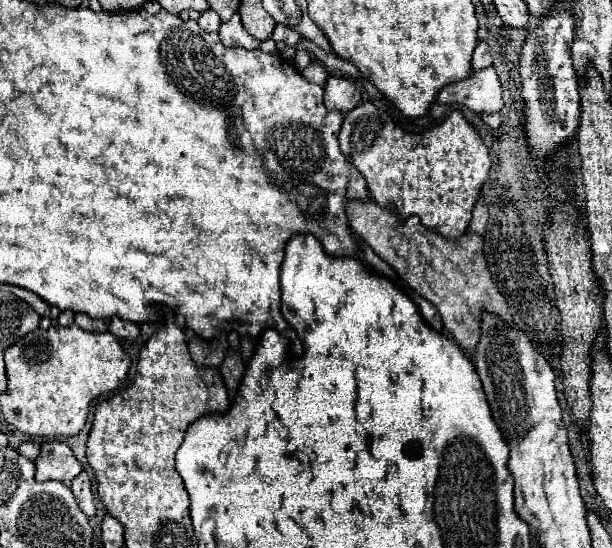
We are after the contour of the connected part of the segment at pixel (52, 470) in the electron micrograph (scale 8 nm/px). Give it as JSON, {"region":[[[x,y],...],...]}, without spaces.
{"region":[[[46,442],[40,448],[40,456],[36,458],[36,480],[58,480],[70,482],[76,474],[82,472],[82,464],[74,458],[72,450],[64,442]]]}

